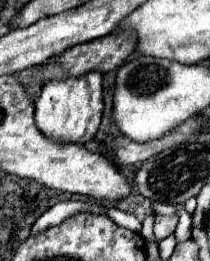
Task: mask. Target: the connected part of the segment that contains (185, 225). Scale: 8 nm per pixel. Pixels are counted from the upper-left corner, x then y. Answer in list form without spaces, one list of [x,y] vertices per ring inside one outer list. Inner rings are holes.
[[[177,205],[179,223],[174,231],[177,243],[182,243],[192,237],[192,216],[189,215],[183,205]]]

